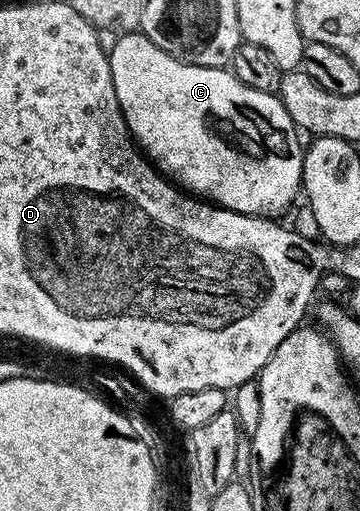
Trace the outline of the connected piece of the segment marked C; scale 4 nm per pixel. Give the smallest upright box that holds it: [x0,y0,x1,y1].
[108,33,303,217]

